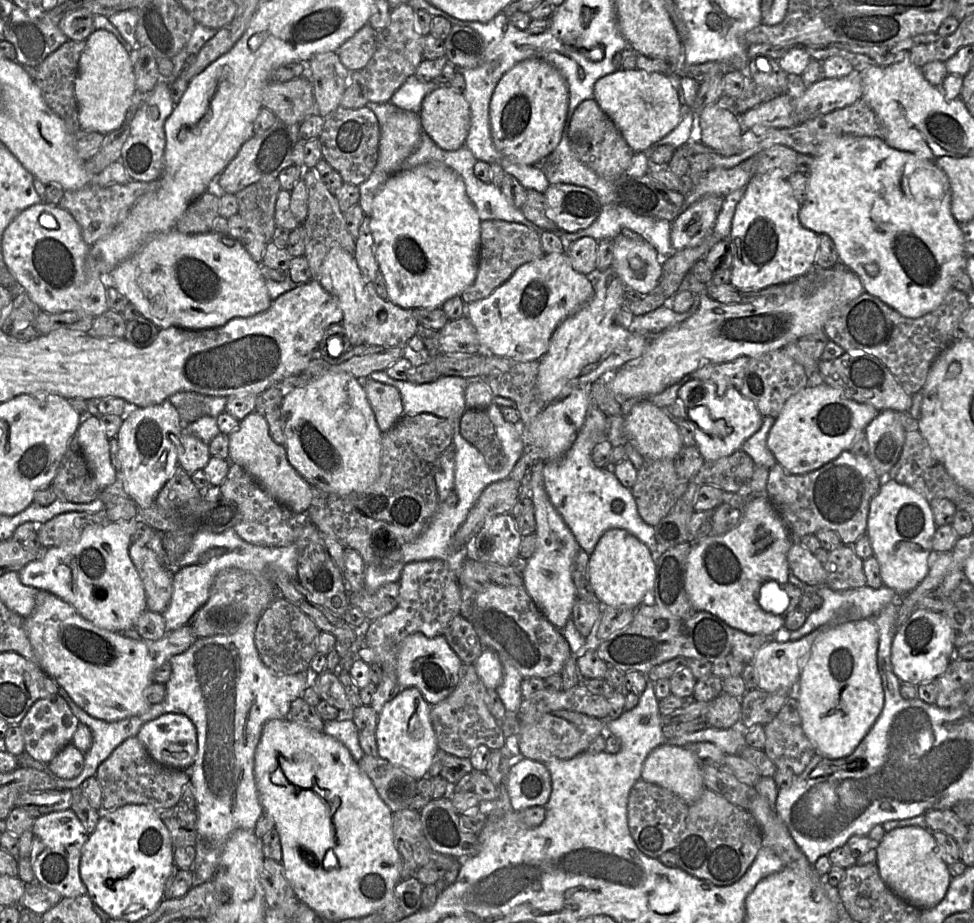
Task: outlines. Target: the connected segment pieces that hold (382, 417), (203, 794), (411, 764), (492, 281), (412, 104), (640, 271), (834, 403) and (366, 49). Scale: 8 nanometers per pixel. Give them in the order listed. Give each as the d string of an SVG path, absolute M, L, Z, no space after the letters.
M370 377L364 379L363 386L380 430L387 432L404 415L399 391L391 385L372 380Z
M257 621L250 622L233 634L215 635L198 638L194 644L181 654L173 656L169 662L171 676L166 686L166 695L162 702L149 705L148 709L136 716L115 722L107 722L95 718L81 709L68 693L60 688L59 694L66 700L73 714L81 724L88 726L93 735L91 748L85 753L85 766L81 774L73 779L65 780L52 774L47 764L39 762L23 752L18 757L19 767L45 770L51 778L57 780L57 789L77 790L90 777L96 776L98 767L126 739L135 737L141 727L164 713L181 713L188 716L197 729L198 752L193 764L184 769L190 775L190 784L194 788L197 803L197 839L195 844L196 857L192 865L193 886L213 879L220 856L229 837L238 829L254 831L258 818L264 814L261 805L255 775L254 757L264 725L272 719L286 719L291 703L308 687L308 670L292 675L280 674L268 668L261 660L255 646L254 636Z
M417 688L402 689L388 701L380 713L374 731L378 756L405 771L414 779L427 776L430 765L438 752L438 745L430 717L431 705Z
M484 220L480 224L480 250L477 275L474 282L462 293L465 304L488 297L507 281L521 265L534 261L545 254L540 235L526 225L504 220Z
M413 74L395 91L390 102L398 108L419 114L425 96L441 86L449 85L436 81L421 81Z
M622 233L613 239L610 267L625 288L643 295L653 292L659 284L662 263L656 249L644 239L632 239Z
M826 383L807 386L784 404L767 436L767 447L791 474L808 474L849 450L854 438L878 415L871 405L857 403Z
M367 23L338 48L339 59L349 71L366 66L375 52L376 36L377 30Z

